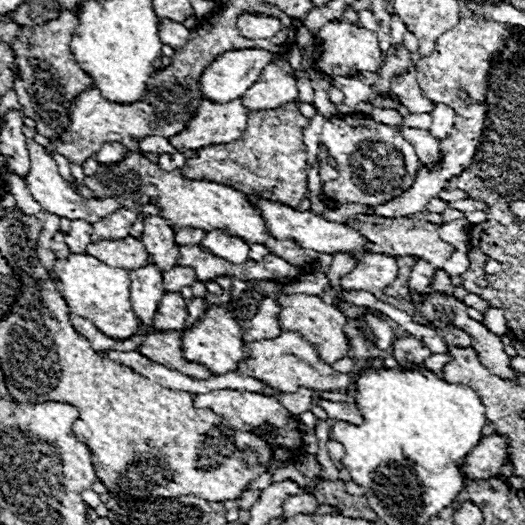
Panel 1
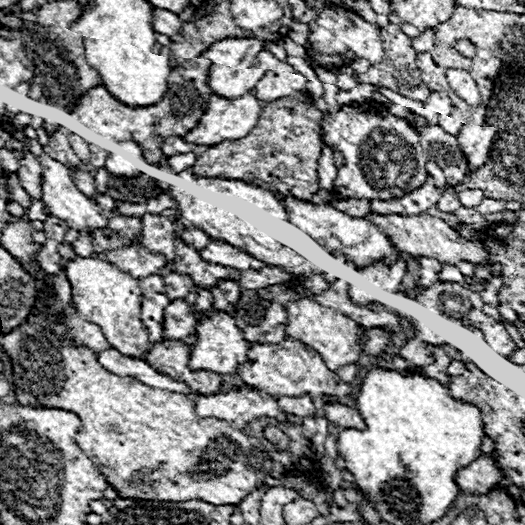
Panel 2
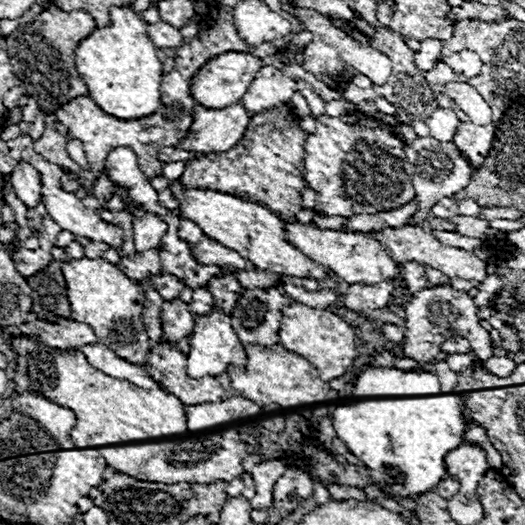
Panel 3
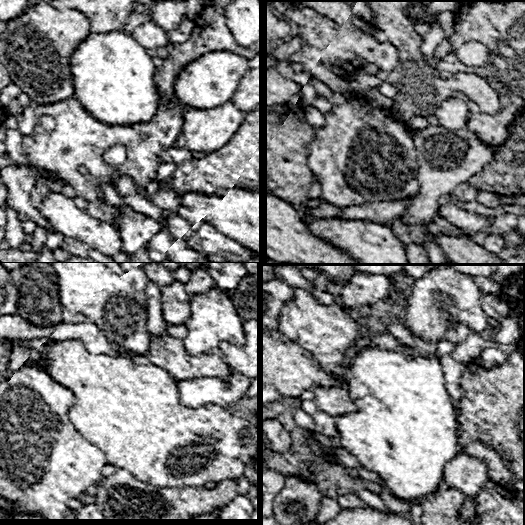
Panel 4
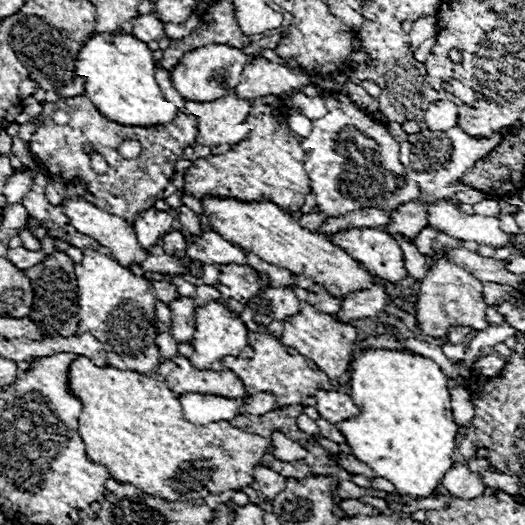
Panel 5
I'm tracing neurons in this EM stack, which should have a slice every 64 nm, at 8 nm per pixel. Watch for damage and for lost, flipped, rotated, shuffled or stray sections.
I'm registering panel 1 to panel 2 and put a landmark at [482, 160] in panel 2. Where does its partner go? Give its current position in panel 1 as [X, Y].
[473, 160]

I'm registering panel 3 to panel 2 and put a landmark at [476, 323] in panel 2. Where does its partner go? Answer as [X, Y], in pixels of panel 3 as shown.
[464, 334]

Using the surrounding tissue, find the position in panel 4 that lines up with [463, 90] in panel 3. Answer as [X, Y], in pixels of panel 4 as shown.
[471, 80]

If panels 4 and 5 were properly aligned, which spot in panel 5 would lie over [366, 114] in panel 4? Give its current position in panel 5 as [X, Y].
[351, 117]

